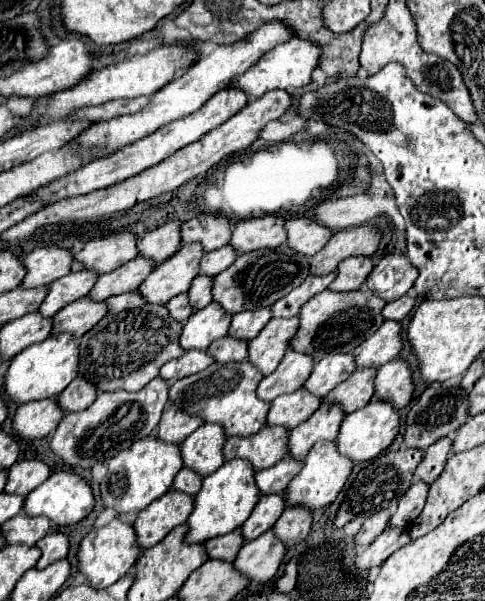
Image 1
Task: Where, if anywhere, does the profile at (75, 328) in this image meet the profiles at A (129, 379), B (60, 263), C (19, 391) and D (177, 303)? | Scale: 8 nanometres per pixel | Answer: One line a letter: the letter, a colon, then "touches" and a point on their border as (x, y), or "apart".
A: touches (92, 327)
B: apart
C: touches (66, 333)
D: apart

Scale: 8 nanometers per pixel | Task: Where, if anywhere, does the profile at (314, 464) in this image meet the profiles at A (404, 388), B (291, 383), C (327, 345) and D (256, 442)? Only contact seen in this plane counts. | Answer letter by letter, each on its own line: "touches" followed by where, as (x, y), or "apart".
A: apart
B: apart
C: apart
D: apart

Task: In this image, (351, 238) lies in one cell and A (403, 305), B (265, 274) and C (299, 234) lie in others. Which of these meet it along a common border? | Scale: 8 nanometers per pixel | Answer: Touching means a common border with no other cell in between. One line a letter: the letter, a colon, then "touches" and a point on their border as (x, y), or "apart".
A: apart
B: touches (308, 267)
C: touches (321, 247)

